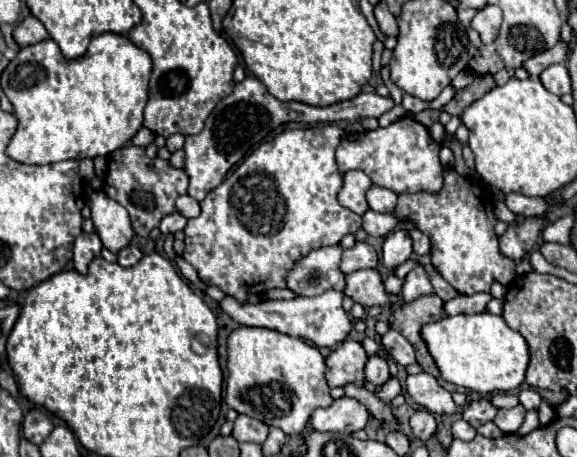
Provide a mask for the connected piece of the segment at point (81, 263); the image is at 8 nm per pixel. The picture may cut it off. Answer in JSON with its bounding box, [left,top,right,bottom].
[74,232,102,274]

